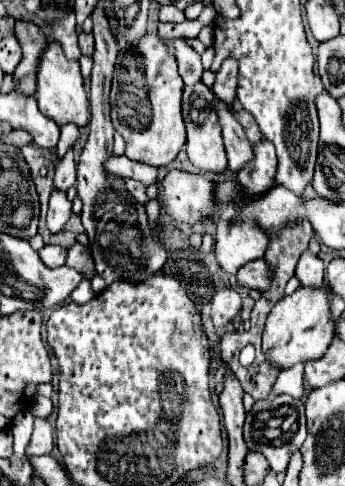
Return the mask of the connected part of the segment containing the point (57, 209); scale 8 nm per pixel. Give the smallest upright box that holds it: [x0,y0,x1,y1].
[47,190,71,234]

